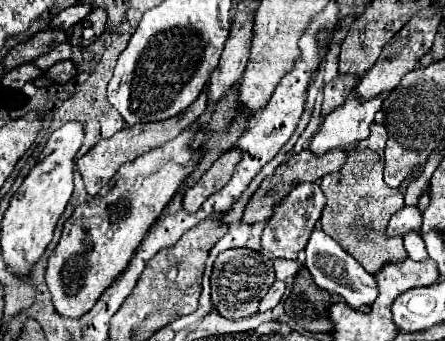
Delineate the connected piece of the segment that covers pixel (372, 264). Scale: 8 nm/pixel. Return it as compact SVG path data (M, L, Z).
M373 123L371 135L357 143L353 151L349 151L347 163L341 171L325 175L321 179L321 189L327 197L327 207L321 215L321 229L335 239L343 249L355 257L369 273L379 273L389 263L401 263L409 255L403 247L403 237L387 237L385 229L389 217L405 207L403 193L399 189L391 189L383 181L383 149L387 141L387 131L383 125Z

